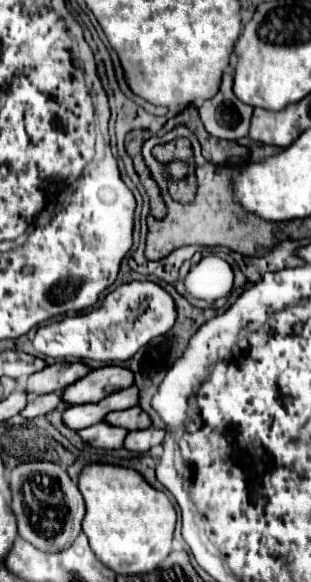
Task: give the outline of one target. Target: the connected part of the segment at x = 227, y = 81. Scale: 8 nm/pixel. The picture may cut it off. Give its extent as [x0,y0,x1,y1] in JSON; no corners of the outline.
[199,75,253,139]

